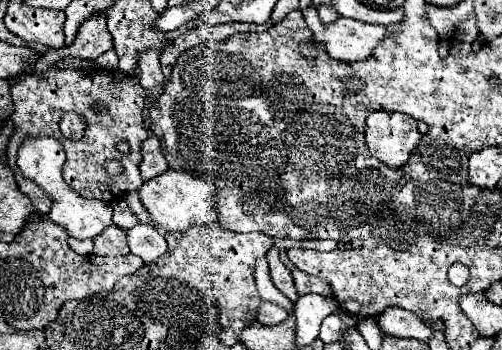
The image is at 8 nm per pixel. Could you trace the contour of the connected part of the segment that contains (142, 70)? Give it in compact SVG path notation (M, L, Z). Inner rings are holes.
M145 49L139 57L137 57L137 73L133 73L139 79L139 85L143 89L151 89L155 85L163 85L165 77L161 73L159 67L159 49Z

